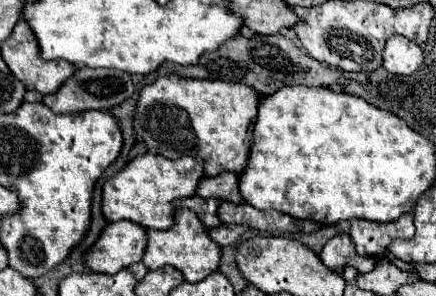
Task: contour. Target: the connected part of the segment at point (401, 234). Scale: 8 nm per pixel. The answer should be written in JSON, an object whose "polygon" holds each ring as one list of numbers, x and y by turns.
{"polygon":[[408,212,394,222,372,222,372,220,352,220,350,238,354,248,362,256,378,258,386,252,388,244,396,238,410,240,414,236,414,216]]}

